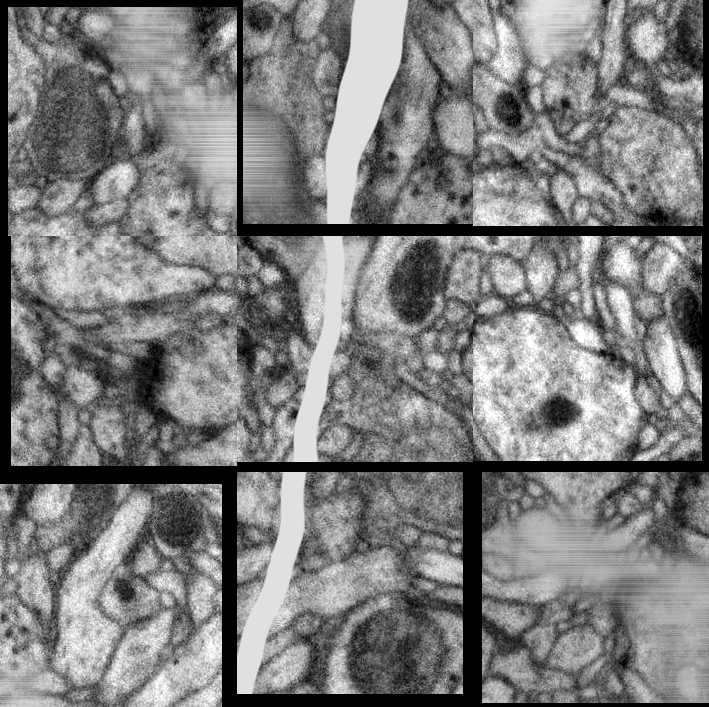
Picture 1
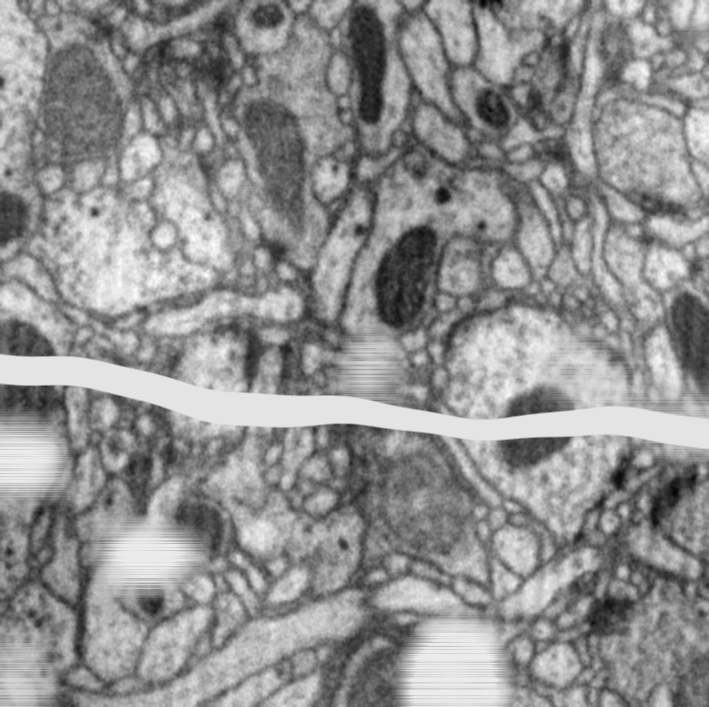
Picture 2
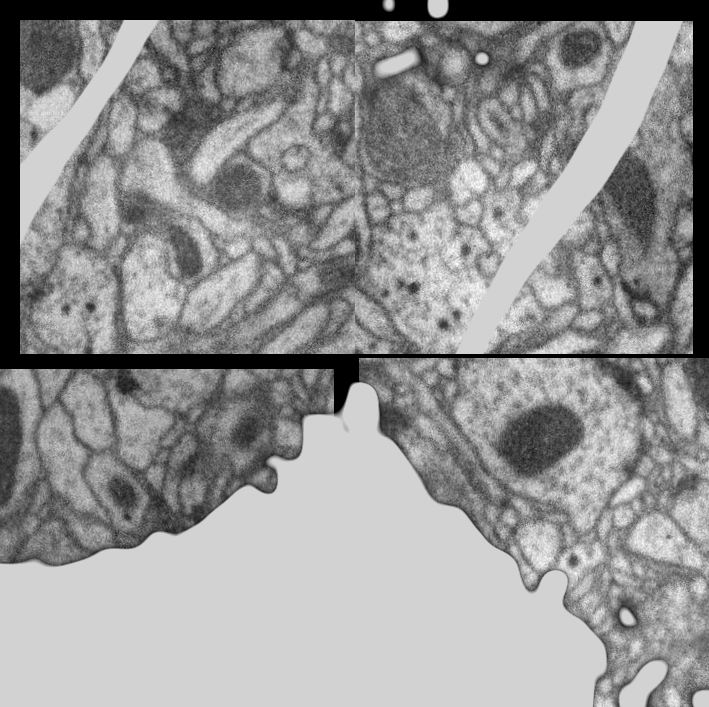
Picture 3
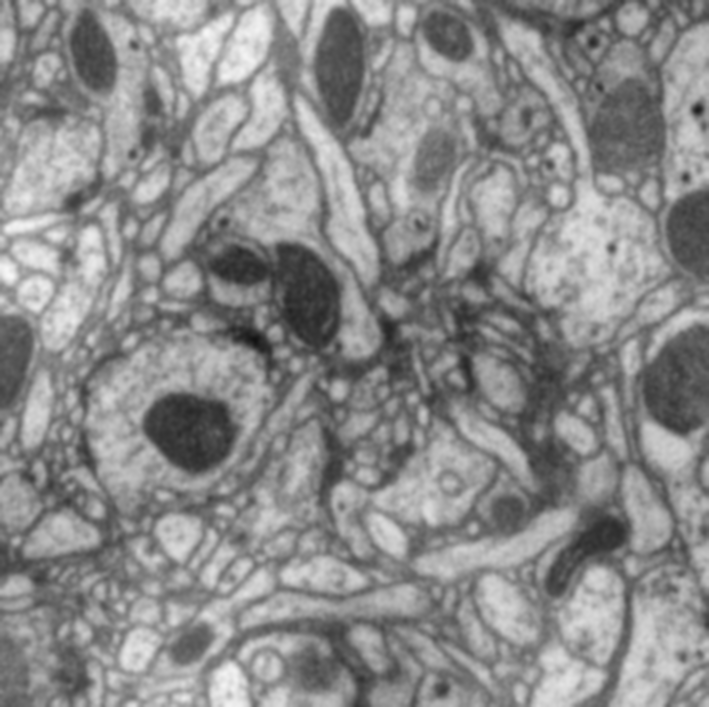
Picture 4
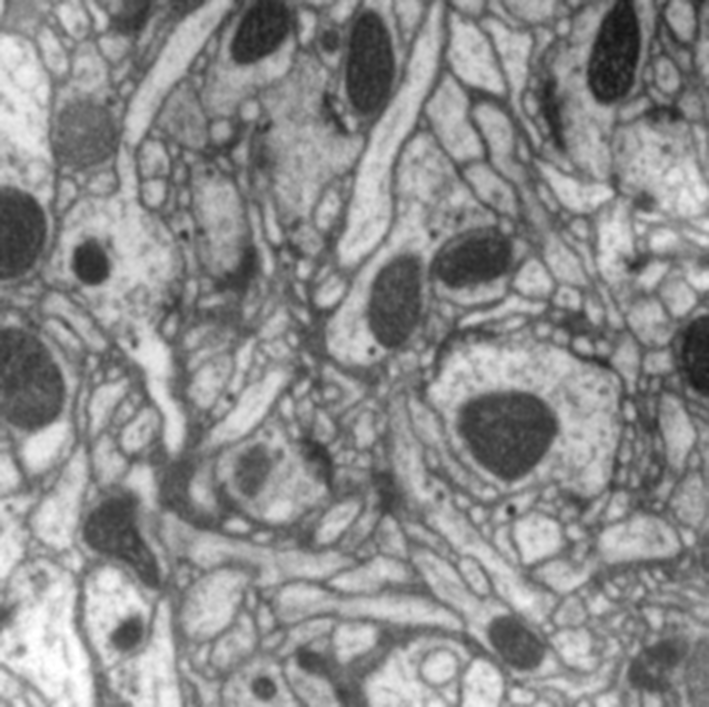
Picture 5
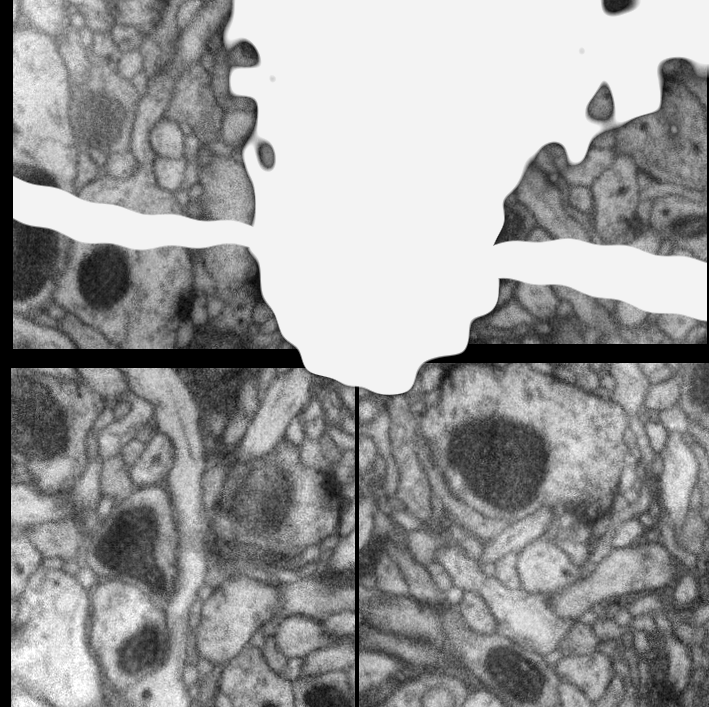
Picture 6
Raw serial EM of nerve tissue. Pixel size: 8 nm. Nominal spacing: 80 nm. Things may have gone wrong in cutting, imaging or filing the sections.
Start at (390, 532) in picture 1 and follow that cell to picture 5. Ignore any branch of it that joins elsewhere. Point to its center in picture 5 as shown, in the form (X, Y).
(424, 496)

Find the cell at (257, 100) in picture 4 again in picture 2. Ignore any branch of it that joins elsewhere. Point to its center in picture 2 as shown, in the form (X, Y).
(422, 46)

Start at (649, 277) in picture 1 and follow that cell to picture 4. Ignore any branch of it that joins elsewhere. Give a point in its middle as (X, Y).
(34, 293)

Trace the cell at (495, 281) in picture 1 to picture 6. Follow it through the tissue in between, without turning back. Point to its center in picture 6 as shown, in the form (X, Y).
(536, 292)

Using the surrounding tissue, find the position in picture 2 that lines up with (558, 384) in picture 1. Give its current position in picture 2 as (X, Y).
(551, 380)

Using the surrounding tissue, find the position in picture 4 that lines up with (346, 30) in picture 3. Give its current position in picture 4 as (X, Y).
(404, 352)

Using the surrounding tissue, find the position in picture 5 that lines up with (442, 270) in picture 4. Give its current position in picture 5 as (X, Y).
(266, 270)

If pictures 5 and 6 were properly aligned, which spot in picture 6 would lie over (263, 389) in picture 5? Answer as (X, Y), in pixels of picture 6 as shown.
(272, 418)

